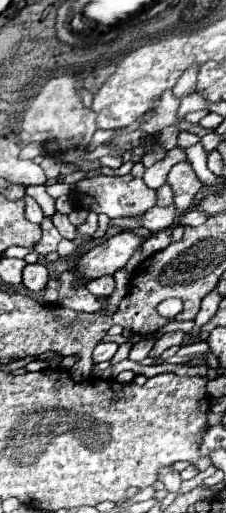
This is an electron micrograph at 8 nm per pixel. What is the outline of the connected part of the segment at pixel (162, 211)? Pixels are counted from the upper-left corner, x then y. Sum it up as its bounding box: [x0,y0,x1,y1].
[110,205,176,233]

